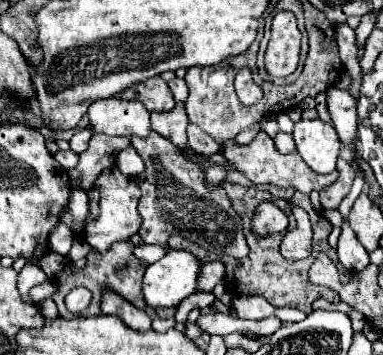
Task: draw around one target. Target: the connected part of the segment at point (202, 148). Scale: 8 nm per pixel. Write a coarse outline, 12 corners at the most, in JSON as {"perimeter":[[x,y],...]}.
{"perimeter":[[188,125],[188,147],[200,155],[214,155],[220,145],[206,131]]}

